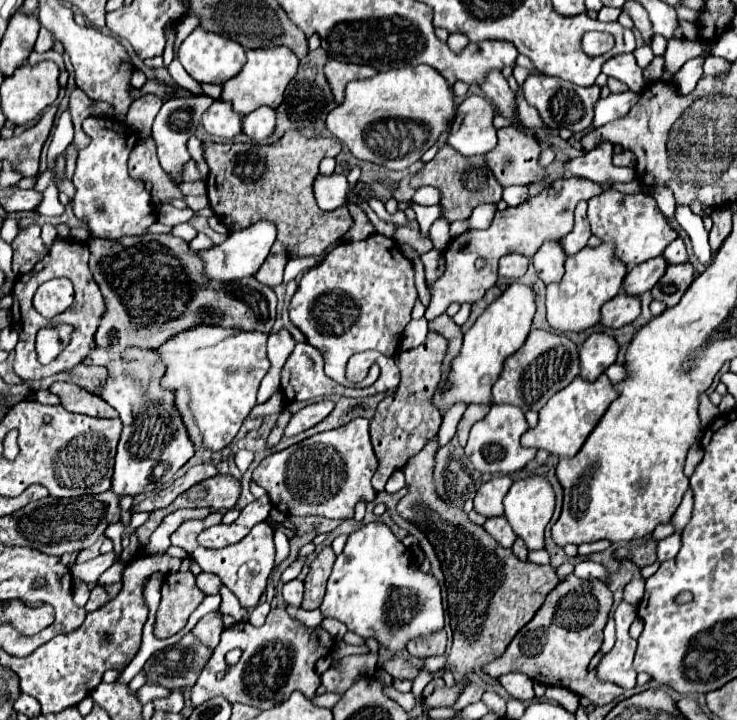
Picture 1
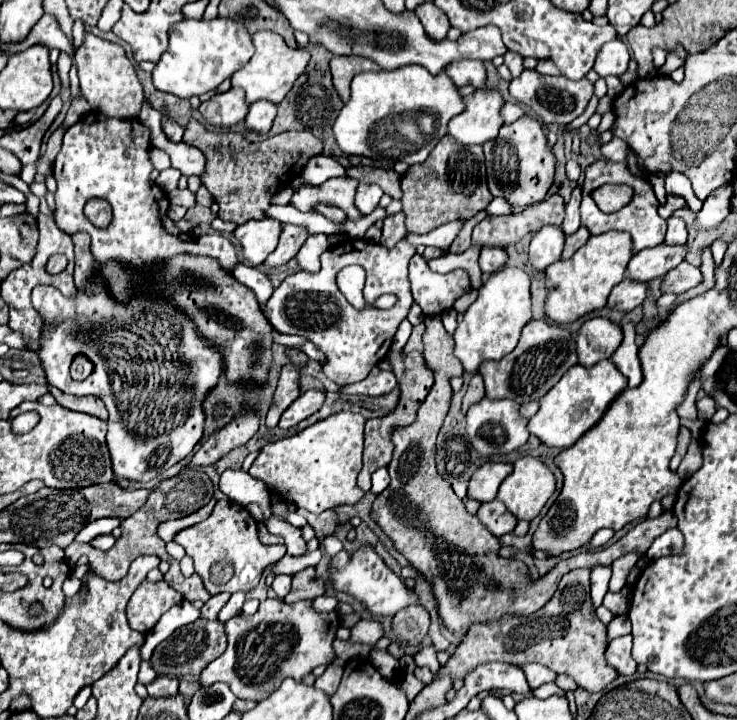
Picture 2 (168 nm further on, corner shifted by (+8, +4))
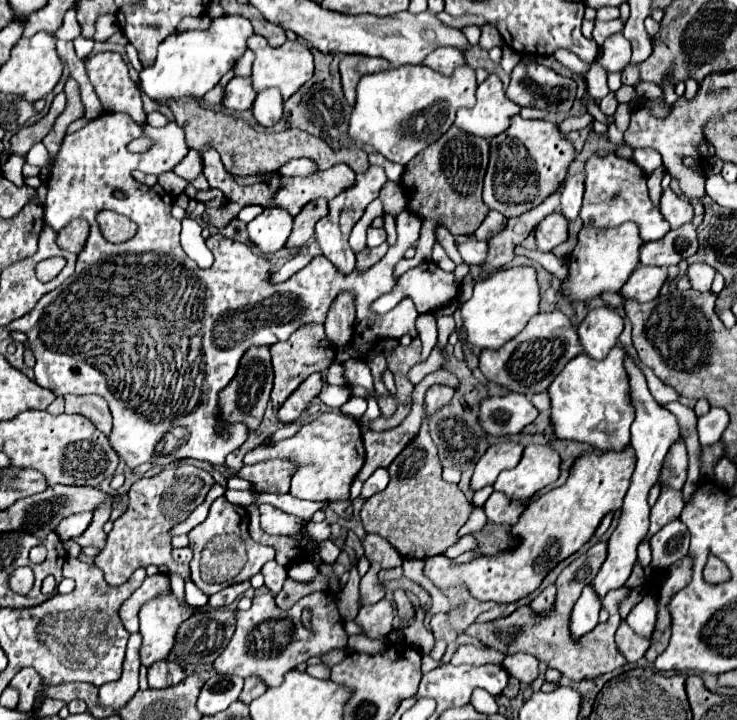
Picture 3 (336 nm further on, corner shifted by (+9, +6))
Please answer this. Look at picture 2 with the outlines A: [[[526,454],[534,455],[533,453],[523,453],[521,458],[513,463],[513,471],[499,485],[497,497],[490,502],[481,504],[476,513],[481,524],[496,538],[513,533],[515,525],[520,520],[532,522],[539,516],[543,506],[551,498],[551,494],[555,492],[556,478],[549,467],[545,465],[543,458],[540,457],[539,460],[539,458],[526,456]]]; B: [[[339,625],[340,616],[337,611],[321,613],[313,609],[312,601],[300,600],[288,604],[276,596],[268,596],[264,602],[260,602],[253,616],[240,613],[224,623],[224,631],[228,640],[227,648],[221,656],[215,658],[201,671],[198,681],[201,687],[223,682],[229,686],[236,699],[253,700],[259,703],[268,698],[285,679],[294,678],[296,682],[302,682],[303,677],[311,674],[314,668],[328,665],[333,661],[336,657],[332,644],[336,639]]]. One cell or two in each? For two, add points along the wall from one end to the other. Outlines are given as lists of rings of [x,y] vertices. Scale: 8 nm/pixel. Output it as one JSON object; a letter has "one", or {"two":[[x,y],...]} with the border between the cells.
{"A":{"two":[[495,497],[507,509],[517,521]]},"B":"one"}

